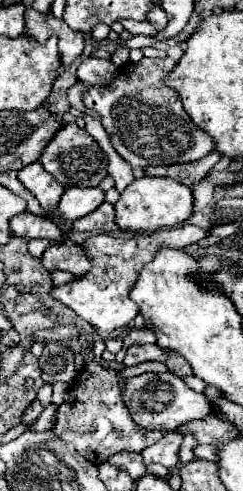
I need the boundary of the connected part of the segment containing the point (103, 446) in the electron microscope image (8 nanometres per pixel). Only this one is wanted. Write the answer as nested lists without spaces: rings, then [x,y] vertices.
[[[87,360],[81,374],[75,376],[75,382],[67,390],[65,402],[57,408],[57,422],[51,432],[63,442],[71,442],[81,456],[95,464],[101,464],[111,454],[123,450],[141,452],[143,448],[161,440],[165,434],[141,430],[141,426],[133,422],[121,398],[121,382],[123,378],[115,370],[107,370],[93,360]]]

